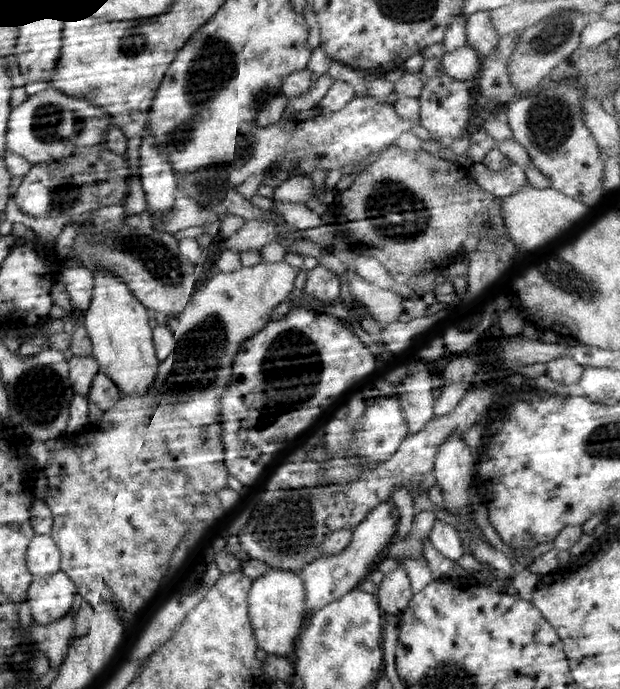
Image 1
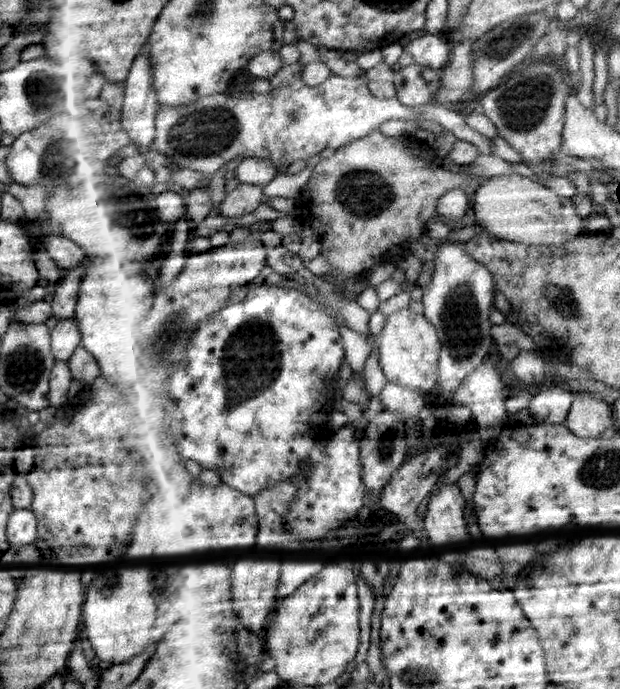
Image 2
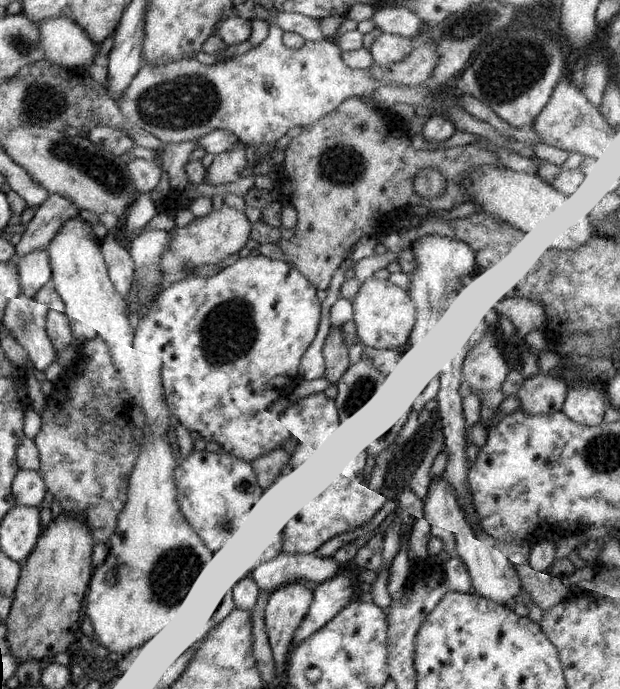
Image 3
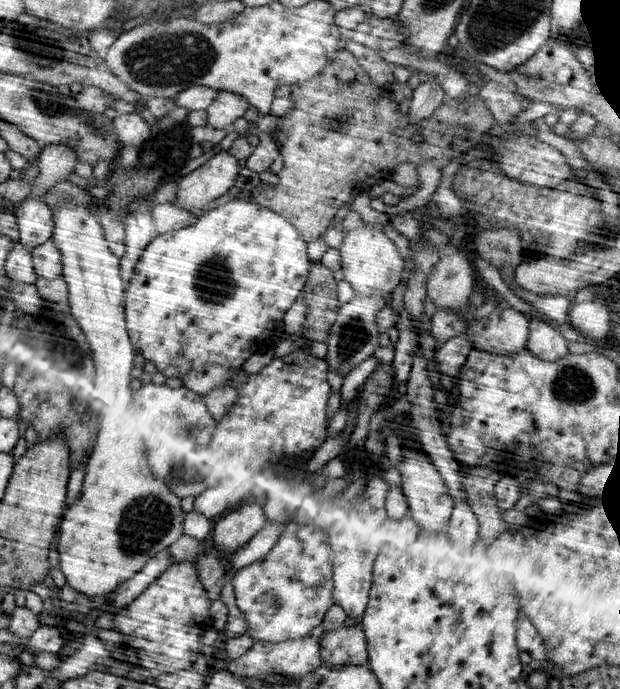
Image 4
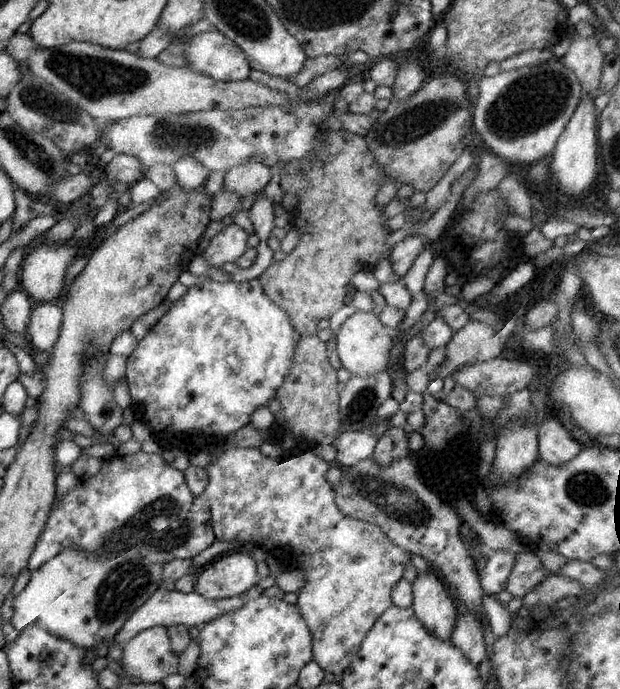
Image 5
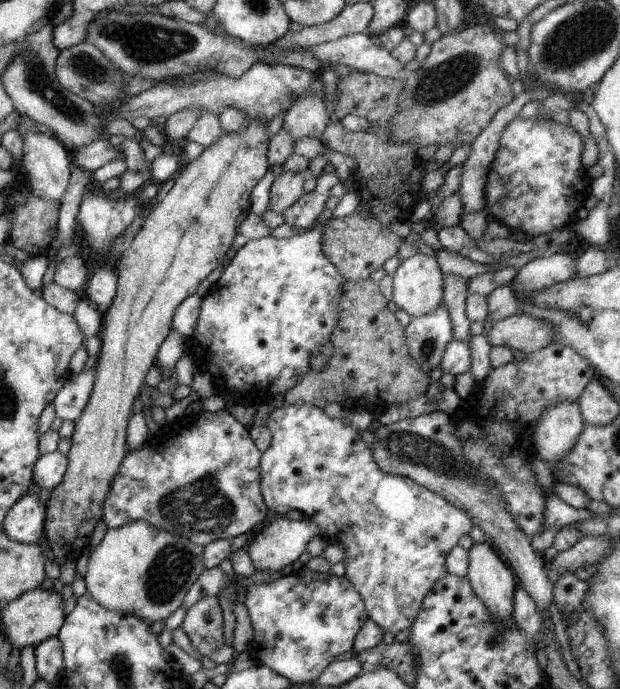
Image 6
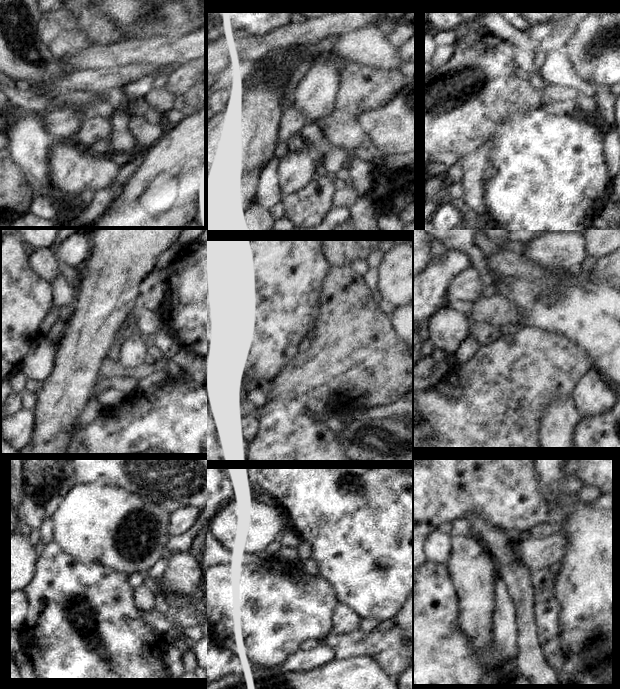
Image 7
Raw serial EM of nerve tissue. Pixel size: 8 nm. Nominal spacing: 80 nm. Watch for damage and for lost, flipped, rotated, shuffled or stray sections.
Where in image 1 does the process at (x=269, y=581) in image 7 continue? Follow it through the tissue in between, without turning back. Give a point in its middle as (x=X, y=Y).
(x=340, y=650)

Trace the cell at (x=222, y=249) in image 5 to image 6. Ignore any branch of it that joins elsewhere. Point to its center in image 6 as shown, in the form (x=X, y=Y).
(x=286, y=189)

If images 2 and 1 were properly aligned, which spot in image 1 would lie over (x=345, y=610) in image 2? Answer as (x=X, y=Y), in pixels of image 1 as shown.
(x=367, y=625)

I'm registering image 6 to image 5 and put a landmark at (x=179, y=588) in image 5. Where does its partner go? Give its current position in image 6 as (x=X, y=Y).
(x=231, y=563)

